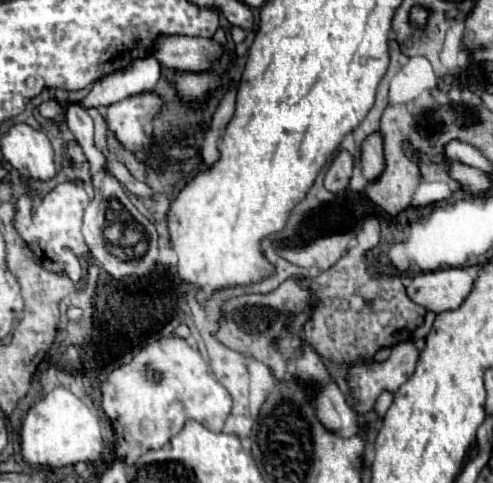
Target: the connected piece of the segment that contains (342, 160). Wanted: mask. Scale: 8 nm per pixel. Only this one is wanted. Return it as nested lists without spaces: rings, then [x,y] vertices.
[[[341,150],[333,164],[329,166],[327,174],[325,174],[325,188],[333,194],[337,192],[343,192],[349,184],[349,178],[351,178],[351,170],[353,170],[353,156],[347,152],[347,150]]]

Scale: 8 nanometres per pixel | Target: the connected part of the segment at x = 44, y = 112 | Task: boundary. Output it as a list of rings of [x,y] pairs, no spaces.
[[[45,100],[45,102],[39,106],[39,112],[41,112],[41,116],[45,116],[45,118],[57,118],[63,110],[65,110],[65,106],[63,106],[63,104],[57,104],[55,100]]]

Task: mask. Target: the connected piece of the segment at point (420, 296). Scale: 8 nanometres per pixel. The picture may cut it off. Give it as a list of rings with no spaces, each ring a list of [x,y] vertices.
[[[445,268],[429,274],[419,274],[407,286],[409,298],[433,312],[457,308],[471,292],[473,278],[465,268]]]

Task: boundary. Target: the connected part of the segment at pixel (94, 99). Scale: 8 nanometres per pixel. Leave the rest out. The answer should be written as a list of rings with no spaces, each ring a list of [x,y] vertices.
[[[153,56],[139,58],[139,60],[131,62],[127,68],[115,70],[111,74],[99,78],[93,84],[89,96],[83,100],[83,106],[101,108],[101,106],[119,102],[127,96],[153,90],[159,76],[161,76],[161,66]]]

